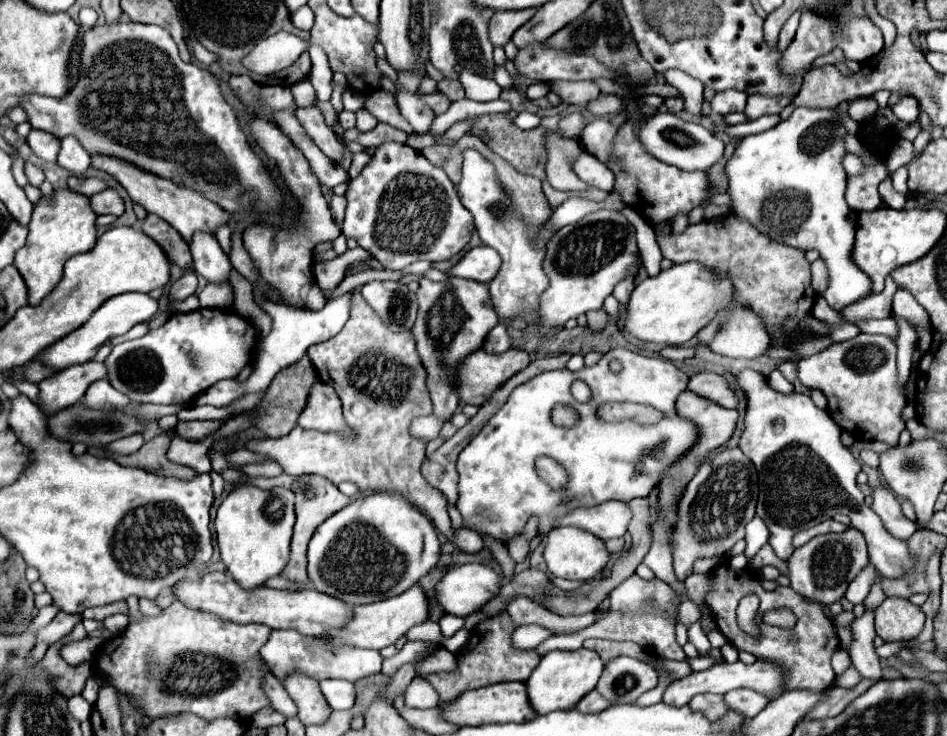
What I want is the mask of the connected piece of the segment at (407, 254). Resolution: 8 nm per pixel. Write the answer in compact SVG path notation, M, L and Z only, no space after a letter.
M382 143L360 177L350 181L346 199L348 207L346 219L342 223L342 233L356 239L358 245L364 247L374 259L378 259L384 269L402 269L420 259L450 259L464 249L474 229L474 219L470 211L460 203L456 187L448 175L440 167L434 167L422 153L402 143Z

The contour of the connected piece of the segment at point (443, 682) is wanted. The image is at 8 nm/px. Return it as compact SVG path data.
M506 611L498 613L494 617L488 617L476 625L468 645L460 651L460 657L456 653L458 669L452 673L434 673L434 675L426 677L438 691L442 703L456 699L460 693L464 693L468 689L480 689L480 687L488 687L488 685L504 683L504 681L526 681L530 677L530 673L536 669L540 657L536 651L514 649L512 641L510 641L512 631L514 631L514 623L510 621L510 615Z

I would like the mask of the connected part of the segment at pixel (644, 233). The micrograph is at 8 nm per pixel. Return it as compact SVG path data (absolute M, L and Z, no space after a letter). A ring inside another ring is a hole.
M622 209L624 217L636 227L636 237L638 237L638 249L642 255L642 265L646 269L646 273L650 277L656 277L660 273L660 261L662 261L662 253L658 249L656 243L656 235L652 231L652 227L648 227L648 223L634 211L634 209Z

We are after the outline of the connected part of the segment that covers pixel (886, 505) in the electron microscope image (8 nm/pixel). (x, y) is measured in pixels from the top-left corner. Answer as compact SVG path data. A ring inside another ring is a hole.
M878 487L872 491L872 509L880 515L880 519L884 521L886 529L900 539L908 539L918 527L914 521L906 519L902 513L902 507L896 499L896 495L892 491L888 491L886 487Z

